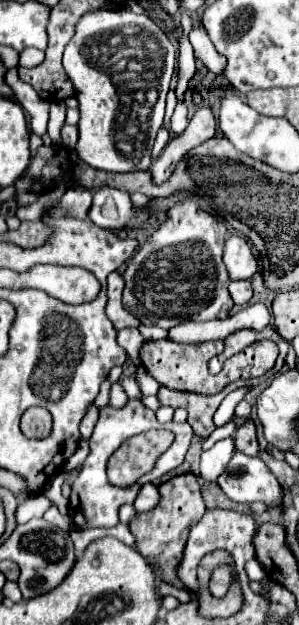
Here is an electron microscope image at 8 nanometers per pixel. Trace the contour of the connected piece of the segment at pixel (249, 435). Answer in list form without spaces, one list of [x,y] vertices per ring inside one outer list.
[[[246,419],[244,425],[238,427],[236,435],[234,435],[234,443],[236,443],[236,451],[242,451],[246,455],[258,455],[258,439],[256,439],[256,425],[252,419]]]

